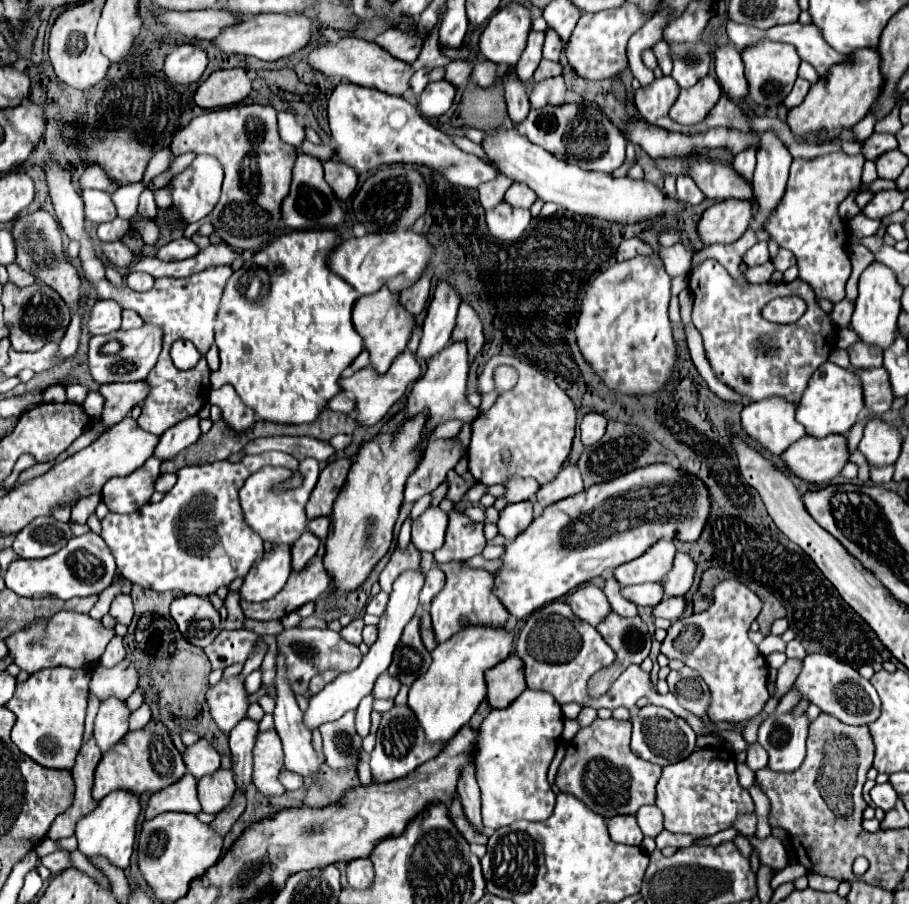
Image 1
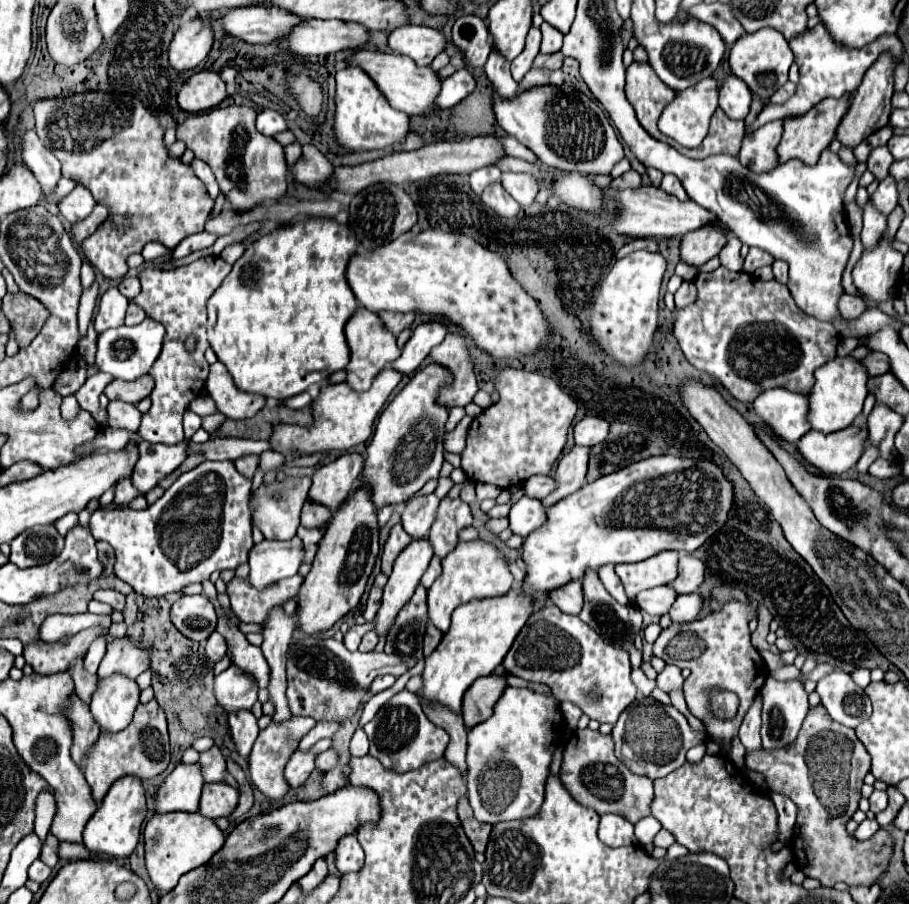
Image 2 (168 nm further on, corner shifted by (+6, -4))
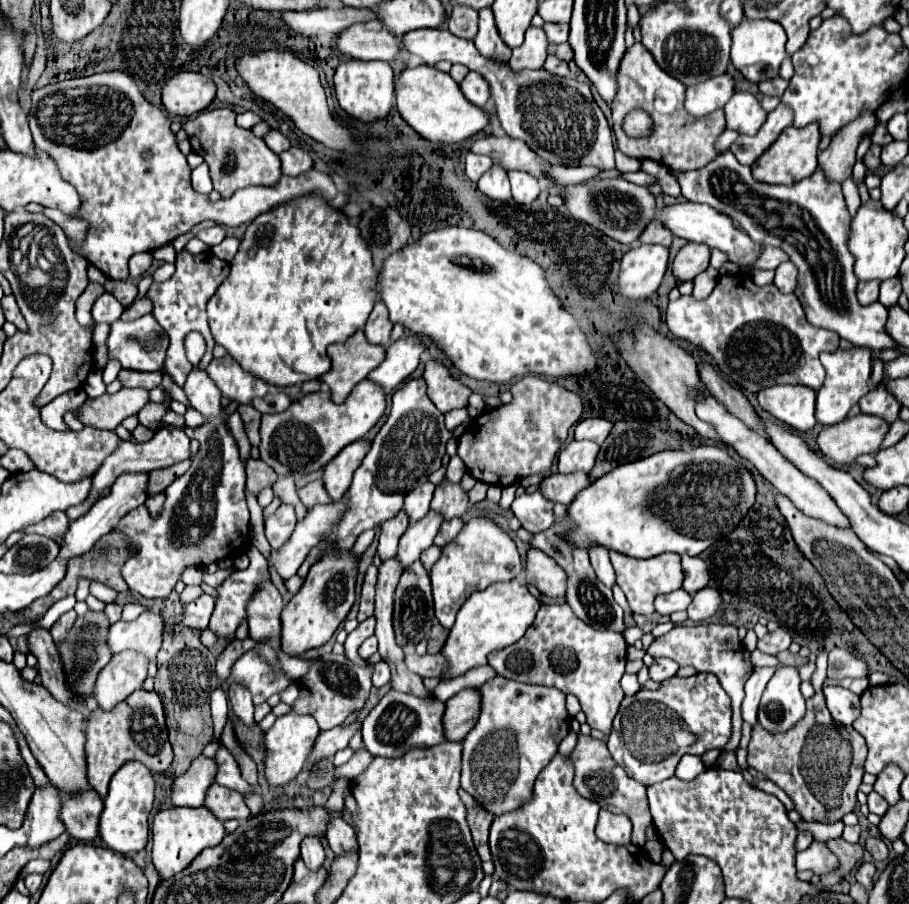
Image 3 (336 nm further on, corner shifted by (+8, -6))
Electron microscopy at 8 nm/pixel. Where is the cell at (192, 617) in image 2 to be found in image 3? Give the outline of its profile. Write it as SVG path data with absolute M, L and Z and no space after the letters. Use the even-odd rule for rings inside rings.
M202 594L194 602L184 604L184 626L192 630L206 630L212 612L214 612L214 598Z

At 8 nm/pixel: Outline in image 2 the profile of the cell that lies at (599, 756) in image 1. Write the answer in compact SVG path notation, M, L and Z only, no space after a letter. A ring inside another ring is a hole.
M576 730L562 754L562 770L560 780L564 788L584 806L594 808L600 814L620 814L628 822L636 824L638 820L650 816L652 802L652 780L646 776L632 774L616 756L612 736L604 736L598 730Z

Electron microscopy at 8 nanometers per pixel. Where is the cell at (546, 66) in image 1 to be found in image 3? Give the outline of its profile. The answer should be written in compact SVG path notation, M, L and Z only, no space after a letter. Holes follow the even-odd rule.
M556 44L556 46L548 46L548 54L552 54L552 56L556 56L556 58L560 58L560 60L566 60L566 62L570 62L572 60L572 48L568 46L568 44Z

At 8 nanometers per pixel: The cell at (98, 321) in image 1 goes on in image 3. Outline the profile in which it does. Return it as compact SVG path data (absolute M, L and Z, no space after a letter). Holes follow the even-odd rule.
M104 292L92 306L92 318L96 324L112 324L116 320L120 320L124 312L124 306L110 294L110 292Z

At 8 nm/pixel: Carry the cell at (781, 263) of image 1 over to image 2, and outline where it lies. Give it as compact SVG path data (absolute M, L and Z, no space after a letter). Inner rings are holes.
M774 260L772 268L774 268L774 278L776 278L780 284L786 284L786 282L788 282L788 264L786 264L784 260Z

